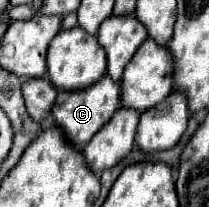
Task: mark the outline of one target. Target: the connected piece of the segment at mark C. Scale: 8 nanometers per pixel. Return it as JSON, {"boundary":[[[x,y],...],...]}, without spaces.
{"boundary":[[[103,76],[99,82],[83,88],[83,90],[59,90],[55,106],[51,110],[55,122],[63,128],[67,138],[77,146],[83,148],[99,128],[109,122],[113,112],[119,108],[119,82],[111,80],[111,76]]]}

